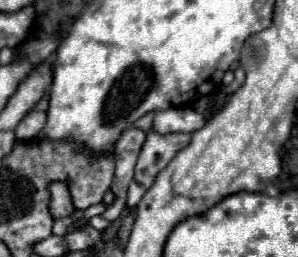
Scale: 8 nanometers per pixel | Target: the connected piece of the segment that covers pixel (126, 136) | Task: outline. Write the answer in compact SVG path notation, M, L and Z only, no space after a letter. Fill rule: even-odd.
M127 128L121 138L115 144L115 158L117 158L117 168L115 168L115 178L111 184L113 194L117 196L115 204L111 208L107 208L107 212L103 214L107 220L115 220L119 218L119 214L125 208L125 198L127 198L127 188L129 182L133 180L133 170L135 170L135 162L139 156L139 150L145 142L145 132L139 128Z

